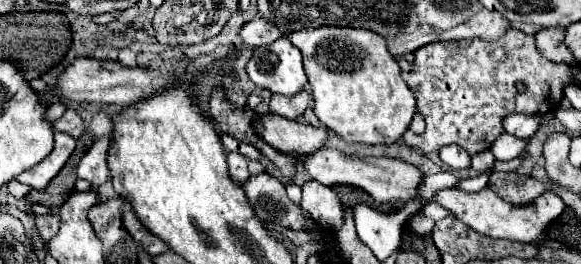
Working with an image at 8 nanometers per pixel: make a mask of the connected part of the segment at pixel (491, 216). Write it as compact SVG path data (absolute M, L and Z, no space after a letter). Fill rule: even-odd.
M451 187L451 189L439 191L439 195L433 201L447 207L449 211L453 211L457 219L461 219L465 225L479 231L481 235L495 237L495 239L511 239L511 241L521 241L521 243L537 243L537 241L545 239L545 229L565 209L565 203L561 201L561 197L555 193L549 193L549 191L543 193L541 197L537 197L533 203L517 207L517 205L503 201L489 187L485 187L479 193L465 193L465 191L457 191Z

